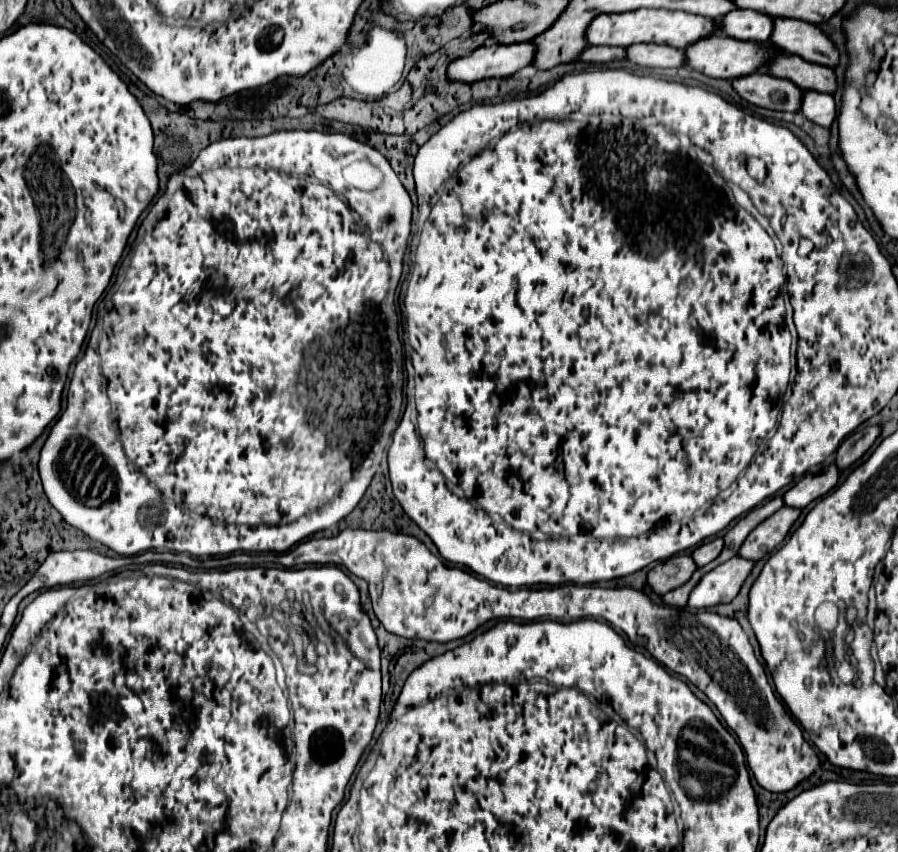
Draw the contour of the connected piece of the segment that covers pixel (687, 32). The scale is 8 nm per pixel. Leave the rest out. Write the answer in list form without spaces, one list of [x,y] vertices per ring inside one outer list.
[[[634,10],[624,14],[600,14],[596,16],[590,26],[586,28],[586,42],[588,46],[630,46],[638,42],[656,42],[656,44],[670,44],[674,48],[686,48],[688,44],[706,38],[716,32],[716,22],[710,18],[694,16],[688,12],[670,12],[670,10]]]

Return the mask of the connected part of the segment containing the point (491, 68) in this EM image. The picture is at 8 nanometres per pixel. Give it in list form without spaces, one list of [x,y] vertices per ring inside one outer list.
[[[520,42],[510,46],[498,46],[498,44],[482,46],[474,50],[470,56],[450,62],[446,76],[450,76],[450,80],[462,80],[464,84],[498,76],[508,78],[516,70],[528,66],[532,58],[534,58],[532,42]]]

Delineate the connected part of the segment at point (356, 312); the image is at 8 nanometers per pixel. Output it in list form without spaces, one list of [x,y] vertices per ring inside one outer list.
[[[286,130],[286,132],[272,132],[268,136],[260,138],[228,138],[220,142],[212,142],[206,146],[198,158],[182,172],[176,172],[168,178],[168,182],[174,180],[174,186],[170,196],[166,192],[158,202],[150,208],[150,214],[144,218],[140,230],[142,236],[138,238],[138,244],[134,248],[134,256],[130,260],[130,266],[126,270],[126,278],[112,294],[110,302],[106,304],[106,312],[102,314],[102,332],[98,336],[100,344],[100,360],[96,360],[96,354],[90,354],[90,346],[86,350],[86,356],[76,362],[68,391],[68,402],[62,416],[52,426],[46,444],[40,454],[38,470],[44,484],[44,492],[50,500],[50,504],[62,514],[66,522],[70,522],[74,528],[82,530],[92,540],[108,546],[110,550],[132,556],[146,550],[168,550],[168,552],[186,552],[190,556],[224,556],[232,552],[286,552],[296,542],[312,536],[314,532],[326,530],[334,524],[338,524],[344,516],[348,516],[358,502],[362,500],[366,488],[372,482],[372,476],[380,468],[380,462],[390,446],[392,434],[400,420],[400,408],[402,408],[402,384],[404,384],[404,356],[402,356],[402,342],[398,334],[398,314],[394,308],[394,300],[390,298],[390,278],[399,281],[403,272],[404,254],[406,254],[406,242],[411,235],[412,226],[412,200],[402,182],[398,180],[398,174],[392,170],[390,162],[372,146],[348,136],[348,134],[324,134],[318,130]]]

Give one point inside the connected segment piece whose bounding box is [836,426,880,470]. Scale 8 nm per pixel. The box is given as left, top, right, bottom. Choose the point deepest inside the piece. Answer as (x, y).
(854, 446)

